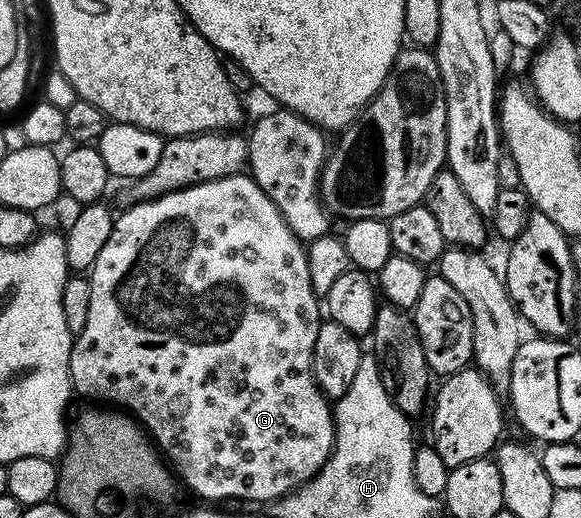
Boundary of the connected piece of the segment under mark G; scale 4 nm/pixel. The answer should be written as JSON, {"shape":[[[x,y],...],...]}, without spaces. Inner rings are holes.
{"shape":[[[238,174],[212,180],[211,182],[203,182],[202,184],[192,184],[186,188],[178,188],[176,192],[164,192],[162,196],[155,196],[151,200],[133,202],[128,206],[130,208],[122,216],[120,213],[114,219],[111,238],[107,238],[107,246],[103,246],[103,250],[99,250],[99,258],[95,258],[93,267],[88,273],[88,278],[91,282],[91,310],[87,314],[87,326],[83,326],[83,330],[76,333],[73,349],[69,355],[69,382],[72,391],[76,395],[78,392],[81,396],[90,396],[93,399],[90,401],[108,402],[118,409],[128,410],[132,413],[139,421],[141,427],[149,433],[154,445],[159,449],[178,481],[192,495],[194,492],[195,495],[202,496],[205,500],[267,500],[266,502],[274,502],[286,496],[288,492],[295,491],[301,485],[306,484],[308,480],[313,479],[318,470],[325,465],[327,458],[333,453],[333,439],[335,438],[331,400],[322,392],[318,378],[313,375],[313,351],[315,350],[315,340],[319,335],[323,321],[323,308],[319,303],[316,290],[311,286],[311,270],[307,270],[306,245],[289,229],[283,214],[275,206],[275,202],[271,202],[271,198],[267,198],[267,194],[253,181],[252,175],[249,174]]]}

